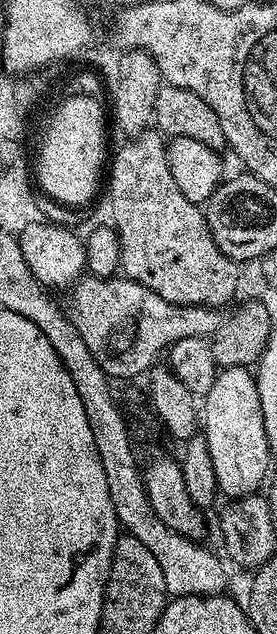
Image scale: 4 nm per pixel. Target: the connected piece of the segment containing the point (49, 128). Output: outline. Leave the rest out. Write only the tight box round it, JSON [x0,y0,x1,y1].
[36,96,108,206]

